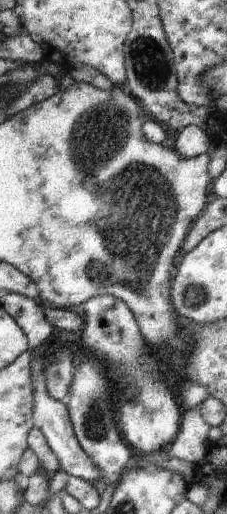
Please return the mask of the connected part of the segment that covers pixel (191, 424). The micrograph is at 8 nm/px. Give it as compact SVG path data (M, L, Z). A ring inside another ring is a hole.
M204 404L182 410L181 423L176 438L172 441L169 456L193 462L195 465L207 453L207 432L210 425L203 419L201 410Z

